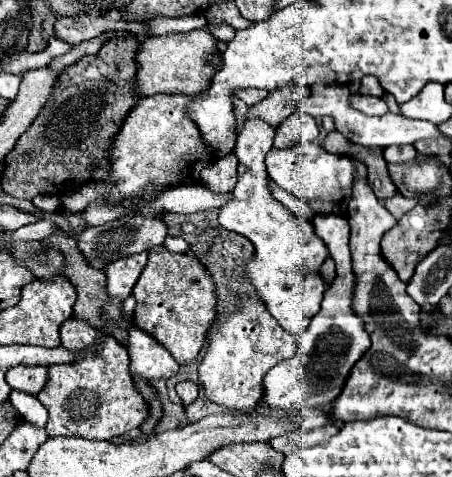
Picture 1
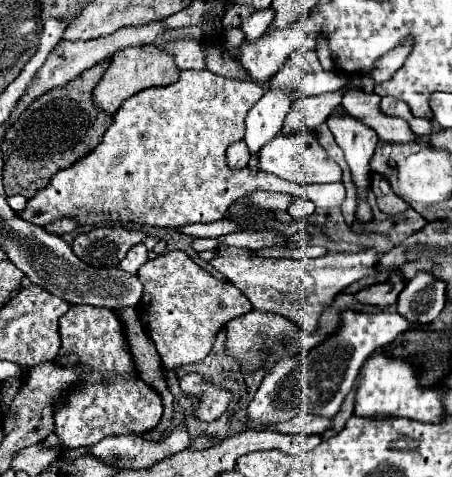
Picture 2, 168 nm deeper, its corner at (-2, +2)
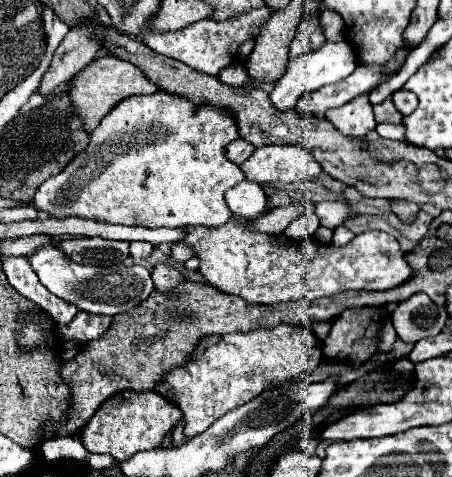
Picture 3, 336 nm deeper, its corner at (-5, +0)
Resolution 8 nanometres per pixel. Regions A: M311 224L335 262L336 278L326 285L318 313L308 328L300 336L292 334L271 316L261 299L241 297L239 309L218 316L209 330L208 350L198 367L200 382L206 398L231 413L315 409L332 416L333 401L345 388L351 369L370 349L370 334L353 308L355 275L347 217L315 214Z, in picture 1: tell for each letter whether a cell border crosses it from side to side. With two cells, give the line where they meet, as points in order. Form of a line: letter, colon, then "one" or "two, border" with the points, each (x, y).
A: two, border (298, 336), (295, 352), (286, 359), (276, 363), (263, 376), (260, 400), (262, 409)

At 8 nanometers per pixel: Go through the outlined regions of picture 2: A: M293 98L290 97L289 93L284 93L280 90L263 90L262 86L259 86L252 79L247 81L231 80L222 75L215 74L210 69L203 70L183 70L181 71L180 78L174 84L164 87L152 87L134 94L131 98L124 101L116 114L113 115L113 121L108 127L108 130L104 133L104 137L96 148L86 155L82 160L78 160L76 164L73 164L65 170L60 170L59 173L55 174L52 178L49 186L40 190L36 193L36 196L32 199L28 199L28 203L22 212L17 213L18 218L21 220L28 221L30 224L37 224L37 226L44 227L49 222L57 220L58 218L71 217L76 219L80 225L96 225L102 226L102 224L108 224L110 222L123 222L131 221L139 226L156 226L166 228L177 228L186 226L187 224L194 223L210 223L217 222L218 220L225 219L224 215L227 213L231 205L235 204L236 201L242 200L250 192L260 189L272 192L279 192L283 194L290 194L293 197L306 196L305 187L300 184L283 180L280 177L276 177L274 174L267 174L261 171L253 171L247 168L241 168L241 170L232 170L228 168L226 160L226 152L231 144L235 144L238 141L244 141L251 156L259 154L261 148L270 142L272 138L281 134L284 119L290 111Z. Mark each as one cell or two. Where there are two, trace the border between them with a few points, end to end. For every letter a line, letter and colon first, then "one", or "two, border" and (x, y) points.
A: two, border (265, 91), (246, 112), (243, 140)

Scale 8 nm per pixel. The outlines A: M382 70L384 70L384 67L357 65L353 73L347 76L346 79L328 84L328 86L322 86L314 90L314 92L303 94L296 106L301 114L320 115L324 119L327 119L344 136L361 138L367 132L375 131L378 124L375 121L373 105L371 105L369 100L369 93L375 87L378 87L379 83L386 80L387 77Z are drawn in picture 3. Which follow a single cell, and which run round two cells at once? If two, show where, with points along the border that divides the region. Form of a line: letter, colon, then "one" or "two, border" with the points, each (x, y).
A: two, border (368, 93), (357, 95), (337, 107), (332, 107), (323, 116)

